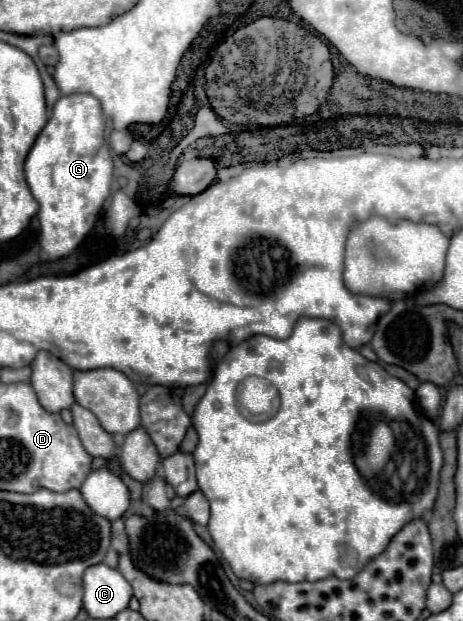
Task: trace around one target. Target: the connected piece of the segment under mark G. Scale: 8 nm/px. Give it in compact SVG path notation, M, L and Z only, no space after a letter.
M69 94L57 100L49 122L25 160L25 180L39 202L41 248L49 260L69 256L93 228L113 180L113 160L105 142L105 118L97 98Z

